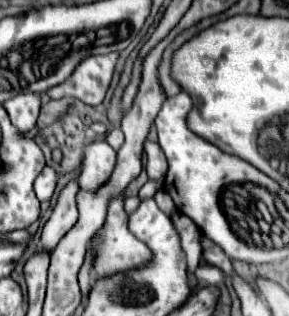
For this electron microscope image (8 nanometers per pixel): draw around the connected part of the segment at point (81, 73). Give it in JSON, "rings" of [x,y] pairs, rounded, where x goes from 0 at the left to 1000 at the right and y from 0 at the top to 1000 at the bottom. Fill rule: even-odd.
{"rings":[[[394,161],[284,187],[270,199],[270,218],[256,218],[256,231],[215,269],[194,269],[187,282],[159,288],[166,307],[173,313],[263,307],[304,332],[346,332],[381,269],[408,174],[415,168]]]}

